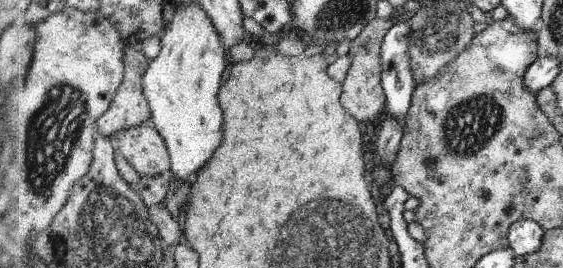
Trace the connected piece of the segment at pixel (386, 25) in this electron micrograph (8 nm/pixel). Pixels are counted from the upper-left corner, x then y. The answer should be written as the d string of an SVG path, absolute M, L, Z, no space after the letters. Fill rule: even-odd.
M376 16L374 20L370 20L362 32L356 36L355 40L350 41L350 50L347 54L350 58L350 67L345 74L342 84L342 99L341 104L345 106L348 112L352 113L358 121L378 122L378 114L384 108L384 89L381 85L381 45L387 36L386 32L393 27L394 20L390 18L380 18Z

